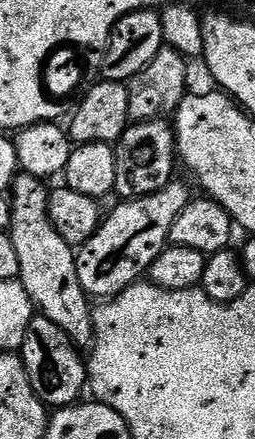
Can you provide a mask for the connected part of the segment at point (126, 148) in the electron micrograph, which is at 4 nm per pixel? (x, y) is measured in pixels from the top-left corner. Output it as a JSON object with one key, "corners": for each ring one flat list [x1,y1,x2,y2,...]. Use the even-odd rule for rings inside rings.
{"corners":[[163,119,142,121,130,124,129,129,120,137,114,146,116,151,116,187,115,191,122,200,143,198,155,191,162,190,174,178,174,167,177,167,176,132,170,122]]}

